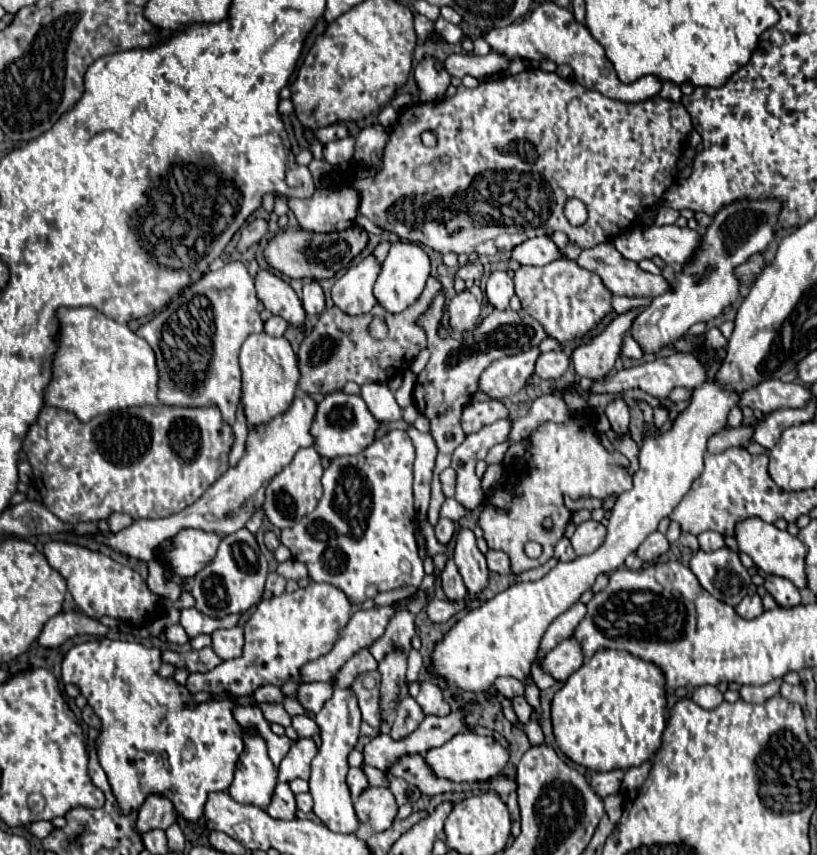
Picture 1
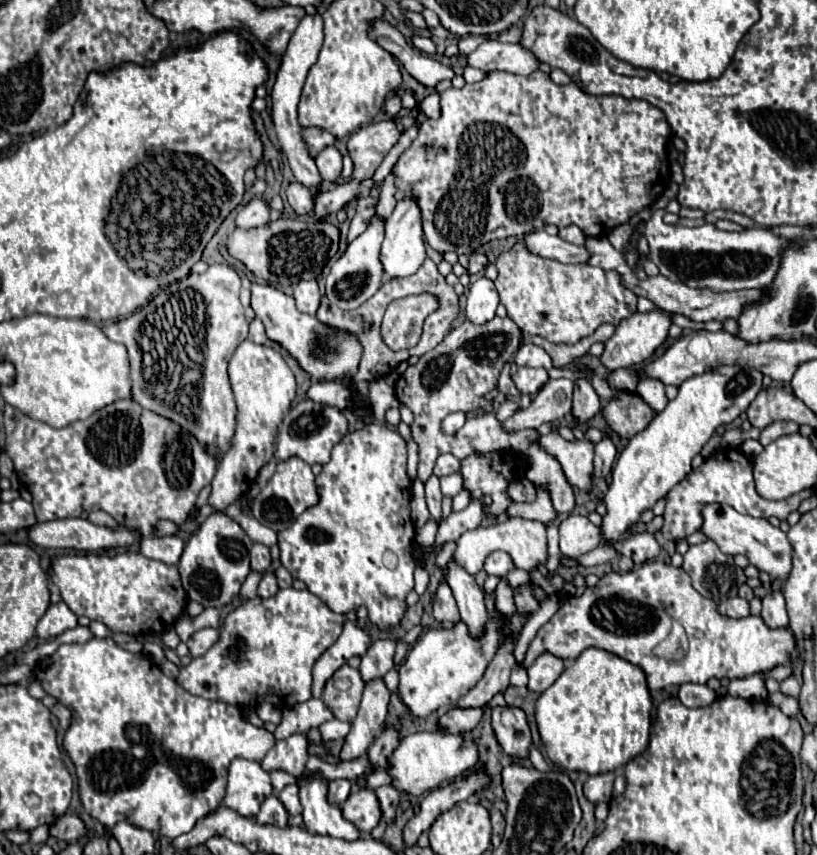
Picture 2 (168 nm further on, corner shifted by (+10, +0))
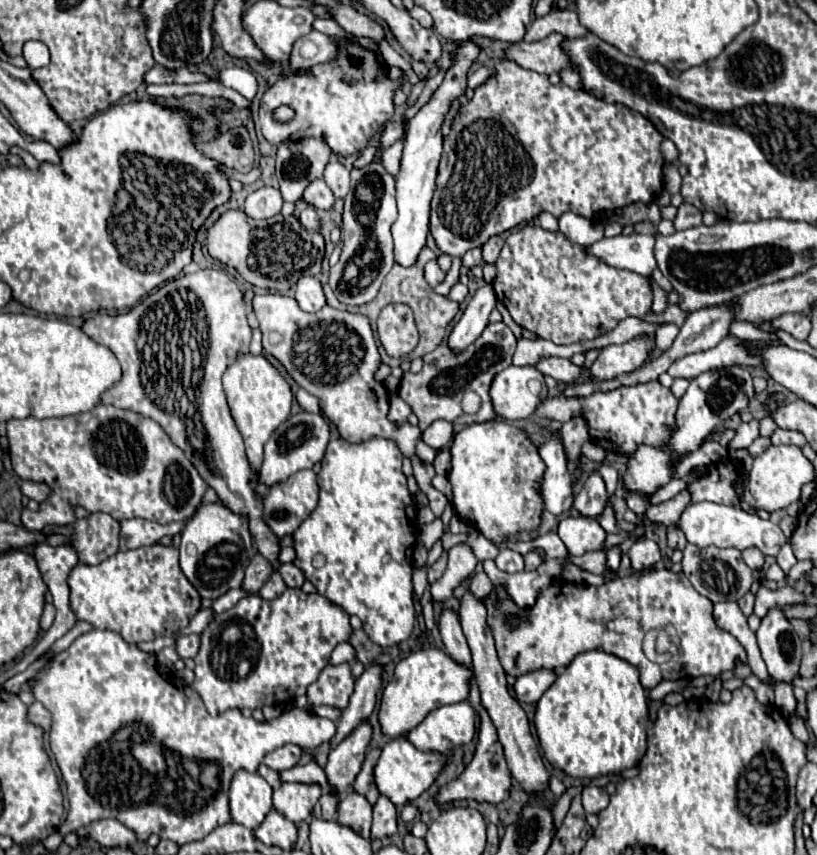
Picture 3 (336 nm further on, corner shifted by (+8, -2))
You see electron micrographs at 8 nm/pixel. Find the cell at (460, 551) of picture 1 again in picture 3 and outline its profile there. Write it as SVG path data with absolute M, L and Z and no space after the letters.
M466 591L460 597L460 623L464 629L464 635L468 639L470 651L472 651L472 665L474 665L474 677L476 677L476 685L480 689L480 697L482 697L482 705L488 711L496 731L498 731L498 739L504 747L504 755L506 755L506 763L510 767L512 777L526 789L526 791L542 791L548 783L548 771L542 763L542 757L538 753L538 745L534 741L534 737L530 735L530 723L528 717L524 713L524 709L520 707L520 703L508 693L506 689L506 673L496 657L496 647L494 647L494 637L492 631L488 629L486 617L486 605L482 599L478 599L474 593Z

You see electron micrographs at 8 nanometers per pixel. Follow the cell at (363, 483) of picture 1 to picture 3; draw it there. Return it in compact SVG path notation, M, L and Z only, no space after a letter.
M342 437L332 439L322 459L322 471L318 473L320 501L310 517L292 533L296 551L294 565L332 605L340 605L348 615L358 615L368 637L382 647L406 641L416 621L412 599L412 549L416 545L418 523L416 501L406 487L402 459L404 455L392 439L372 437L362 443L350 443Z

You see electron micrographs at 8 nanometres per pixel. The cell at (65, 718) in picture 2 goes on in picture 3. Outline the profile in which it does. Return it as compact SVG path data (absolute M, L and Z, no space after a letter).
M34 701L34 703L30 705L28 719L30 719L34 725L42 727L44 731L48 731L48 729L52 727L52 713L48 713L48 709L46 709L44 705L40 705L40 701Z

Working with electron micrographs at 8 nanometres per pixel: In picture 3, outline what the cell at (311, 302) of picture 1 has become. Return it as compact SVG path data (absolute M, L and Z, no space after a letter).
M302 277L296 283L296 301L302 311L316 313L326 305L326 297L322 293L322 285L316 277Z

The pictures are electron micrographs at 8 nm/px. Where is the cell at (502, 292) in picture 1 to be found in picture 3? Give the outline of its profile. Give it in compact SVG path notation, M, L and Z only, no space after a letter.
M484 285L480 287L474 297L470 299L468 307L464 309L462 317L458 319L458 323L454 325L450 337L448 337L448 345L454 351L462 351L466 349L470 343L474 343L480 333L486 329L486 325L490 323L488 317L492 313L492 309L496 307L496 293L492 289L492 285Z

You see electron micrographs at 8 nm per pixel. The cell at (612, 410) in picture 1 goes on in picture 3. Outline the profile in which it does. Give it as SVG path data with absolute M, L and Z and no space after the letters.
M592 471L584 489L574 497L574 509L586 517L598 517L606 505L606 485L598 471Z

